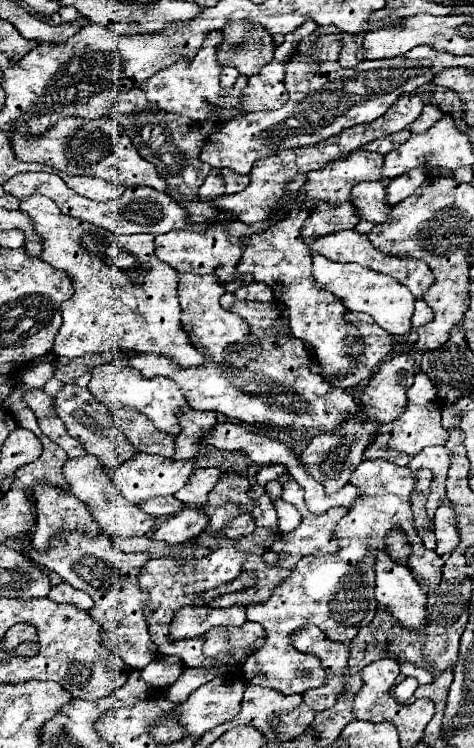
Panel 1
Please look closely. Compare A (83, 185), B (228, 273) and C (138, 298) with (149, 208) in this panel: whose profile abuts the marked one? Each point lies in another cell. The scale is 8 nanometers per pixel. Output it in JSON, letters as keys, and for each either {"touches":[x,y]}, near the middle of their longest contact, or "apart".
{"A":{"touches":[90,198]},"B":{"touches":[173,229]},"C":{"touches":[85,220]}}

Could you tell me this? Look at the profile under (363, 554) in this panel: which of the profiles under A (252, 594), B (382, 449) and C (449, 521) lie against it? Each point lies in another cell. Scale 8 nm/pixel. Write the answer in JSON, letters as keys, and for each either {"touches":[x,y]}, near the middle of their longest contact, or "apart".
{"A":{"touches":[274,588]},"B":{"touches":[385,460]},"C":{"touches":[438,554]}}

